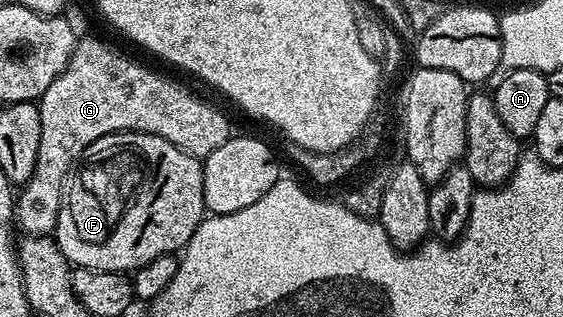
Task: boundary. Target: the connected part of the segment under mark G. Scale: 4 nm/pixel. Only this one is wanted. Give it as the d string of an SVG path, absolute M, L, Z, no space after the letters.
M79 39L74 45L74 53L68 66L44 90L37 101L40 114L40 150L36 154L36 166L32 170L32 178L21 185L16 196L16 224L27 236L50 236L58 225L58 211L62 201L62 184L66 173L74 165L82 151L92 142L110 136L114 132L143 132L164 138L164 142L172 142L180 150L190 156L204 158L216 150L216 146L224 146L224 142L232 135L230 120L218 108L213 108L206 100L193 96L182 84L121 56L114 48L109 48L102 40Z

